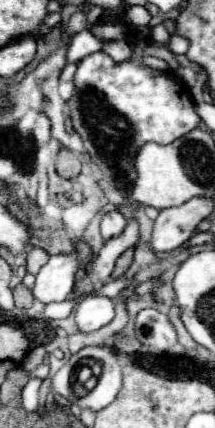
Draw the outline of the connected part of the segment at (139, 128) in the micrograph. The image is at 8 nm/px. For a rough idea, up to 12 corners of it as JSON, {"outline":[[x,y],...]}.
{"outline":[[83,58],[67,102],[111,188],[129,198],[145,142],[199,124],[189,88],[139,62]]}

